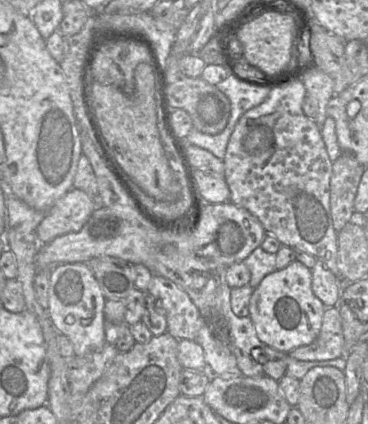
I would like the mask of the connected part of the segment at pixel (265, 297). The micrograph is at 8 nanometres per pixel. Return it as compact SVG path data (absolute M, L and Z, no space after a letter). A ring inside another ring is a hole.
M300 261L268 274L254 288L249 303L249 317L258 339L280 352L311 344L318 336L325 306L312 291L311 269Z

